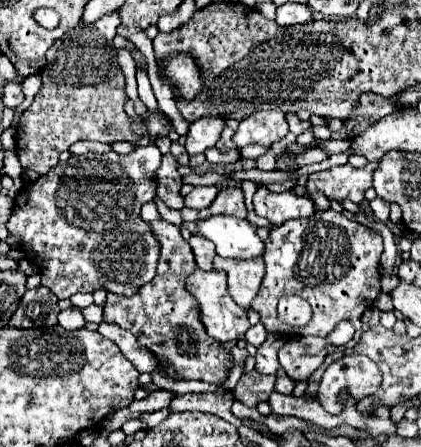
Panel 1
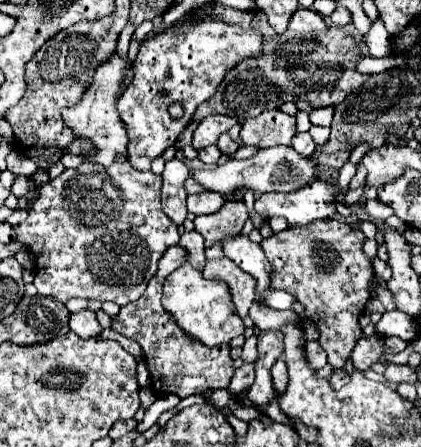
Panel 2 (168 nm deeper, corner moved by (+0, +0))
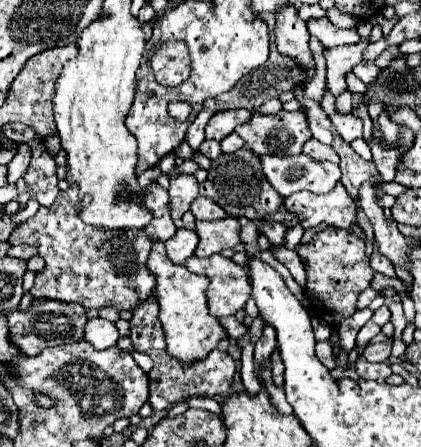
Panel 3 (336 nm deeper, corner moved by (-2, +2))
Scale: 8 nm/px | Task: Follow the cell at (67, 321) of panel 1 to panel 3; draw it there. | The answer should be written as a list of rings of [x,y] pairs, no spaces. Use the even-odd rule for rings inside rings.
[[[94,317],[88,319],[84,325],[84,339],[90,341],[96,349],[106,349],[110,345],[116,345],[118,341],[118,329],[114,323],[102,319],[102,317]]]

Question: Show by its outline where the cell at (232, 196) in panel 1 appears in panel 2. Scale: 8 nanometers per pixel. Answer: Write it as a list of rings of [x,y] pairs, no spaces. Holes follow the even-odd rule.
[[[226,201],[224,207],[212,215],[200,215],[194,219],[196,231],[204,237],[206,249],[214,243],[222,243],[222,239],[230,239],[232,235],[240,235],[244,223],[248,221],[246,205],[240,201]]]

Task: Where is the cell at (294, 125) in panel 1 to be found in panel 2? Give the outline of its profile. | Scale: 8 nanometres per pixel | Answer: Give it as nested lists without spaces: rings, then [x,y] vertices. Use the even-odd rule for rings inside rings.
[[[298,133],[294,139],[292,139],[292,147],[304,155],[304,157],[310,157],[314,151],[316,151],[316,143],[312,141],[310,133]]]

